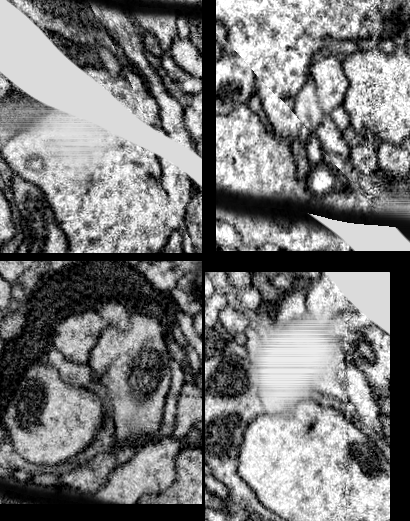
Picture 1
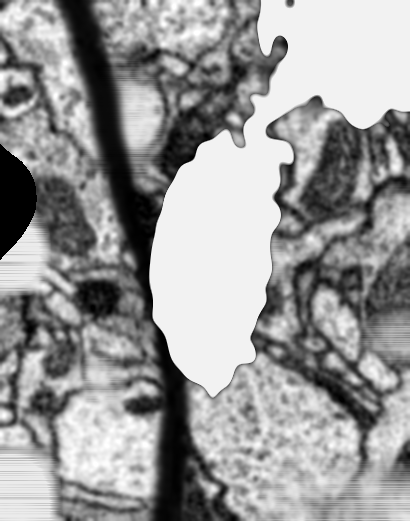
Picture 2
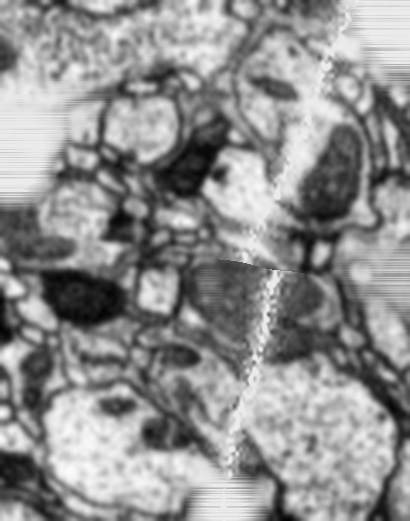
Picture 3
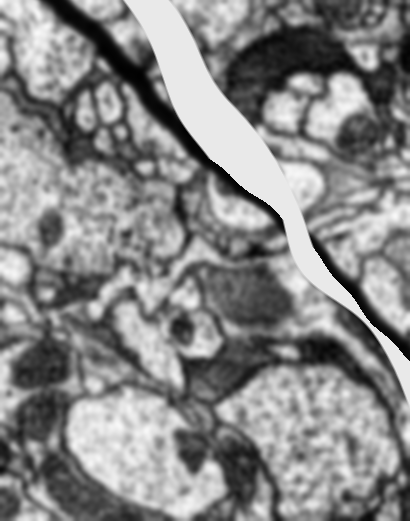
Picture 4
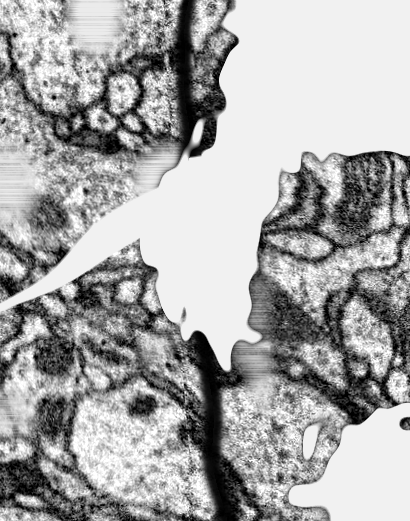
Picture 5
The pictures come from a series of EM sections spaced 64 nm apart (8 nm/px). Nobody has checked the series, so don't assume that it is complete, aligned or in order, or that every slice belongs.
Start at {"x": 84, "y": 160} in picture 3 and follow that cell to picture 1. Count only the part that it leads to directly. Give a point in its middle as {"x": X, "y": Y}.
{"x": 308, "y": 113}

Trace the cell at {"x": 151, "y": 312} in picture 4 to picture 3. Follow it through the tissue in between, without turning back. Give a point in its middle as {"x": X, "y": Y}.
{"x": 159, "y": 292}

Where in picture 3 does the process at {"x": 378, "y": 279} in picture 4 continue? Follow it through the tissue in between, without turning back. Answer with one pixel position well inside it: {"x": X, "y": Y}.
{"x": 389, "y": 335}

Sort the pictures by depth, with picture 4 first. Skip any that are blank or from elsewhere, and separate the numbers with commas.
4, 1, 5, 2, 3

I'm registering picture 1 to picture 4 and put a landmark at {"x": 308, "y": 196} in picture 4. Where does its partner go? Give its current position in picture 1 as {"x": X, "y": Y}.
{"x": 96, "y": 433}

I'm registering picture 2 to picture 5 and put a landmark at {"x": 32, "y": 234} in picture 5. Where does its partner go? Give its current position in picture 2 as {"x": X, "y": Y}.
{"x": 67, "y": 259}

